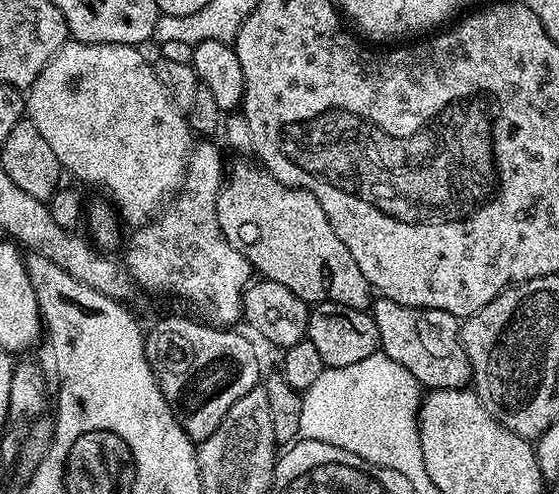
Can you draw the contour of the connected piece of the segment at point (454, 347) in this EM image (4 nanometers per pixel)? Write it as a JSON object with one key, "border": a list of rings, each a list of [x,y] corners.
{"border":[[[380,297],[374,298],[371,314],[379,329],[380,350],[391,357],[391,361],[399,361],[399,365],[403,365],[422,388],[438,391],[470,386],[473,370],[461,344],[458,316],[439,309],[399,305]]]}

